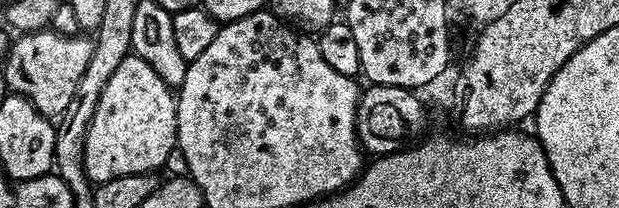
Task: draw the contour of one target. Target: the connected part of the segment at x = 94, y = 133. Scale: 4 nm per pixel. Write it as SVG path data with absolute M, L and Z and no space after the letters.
M129 56L125 60L121 60L121 64L117 64L117 70L109 76L109 84L105 84L105 88L101 92L101 100L97 100L97 108L93 112L93 120L87 128L85 136L85 148L83 149L83 163L85 164L85 172L92 183L98 184L105 180L113 180L117 176L129 176L130 174L149 174L158 171L158 166L163 166L170 156L171 150L176 149L177 139L175 137L175 104L177 98L173 93L172 87L165 85L161 80L161 76L157 76L157 72L153 72L153 68L149 68L149 64L145 64L145 60Z

